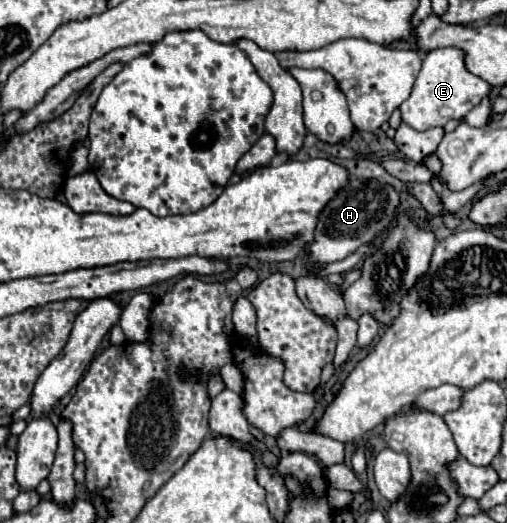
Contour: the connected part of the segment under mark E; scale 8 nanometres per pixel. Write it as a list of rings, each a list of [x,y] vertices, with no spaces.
[[[437,48],[425,54],[423,66],[415,80],[411,96],[399,106],[401,118],[415,130],[429,130],[433,126],[445,126],[451,118],[465,118],[465,114],[487,96],[491,86],[467,72],[463,64],[463,52],[457,48]]]

